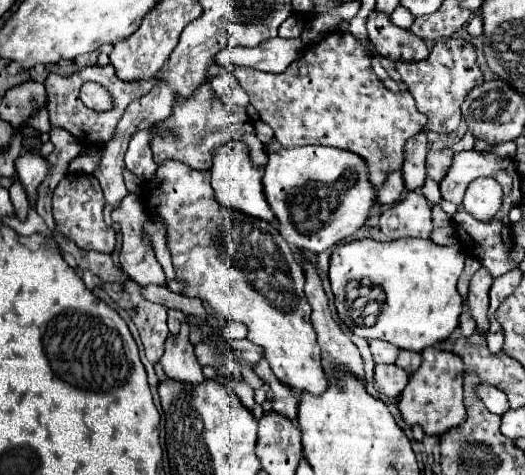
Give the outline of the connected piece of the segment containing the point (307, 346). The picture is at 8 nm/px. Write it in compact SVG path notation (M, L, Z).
M176 160L160 164L154 178L140 186L140 196L148 216L158 218L166 228L166 246L172 254L176 280L186 284L182 294L206 300L218 316L246 324L250 330L248 340L266 348L264 358L280 382L294 390L322 394L328 388L328 380L320 364L320 348L310 324L310 304L304 294L304 268L296 260L288 242L280 236L278 228L244 212L228 210L216 200L208 170L192 170Z

